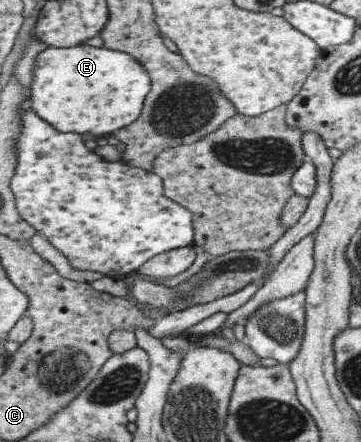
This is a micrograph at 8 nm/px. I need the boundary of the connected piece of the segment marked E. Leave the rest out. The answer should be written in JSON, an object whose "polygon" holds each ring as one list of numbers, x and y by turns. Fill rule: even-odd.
{"polygon":[[78,45,78,47,50,47,36,56,32,80,32,109,52,123,58,131,104,135,134,123,144,107,146,95,151,93,152,80,147,67,128,52,106,47]]}

